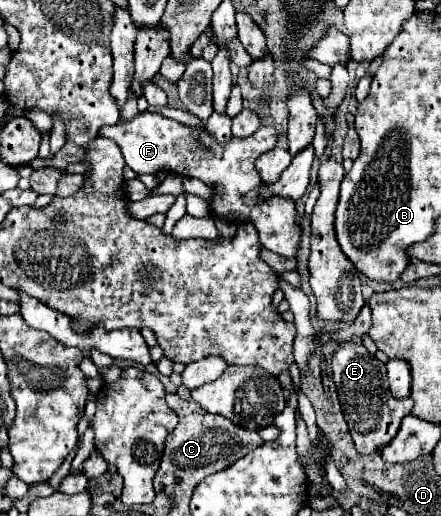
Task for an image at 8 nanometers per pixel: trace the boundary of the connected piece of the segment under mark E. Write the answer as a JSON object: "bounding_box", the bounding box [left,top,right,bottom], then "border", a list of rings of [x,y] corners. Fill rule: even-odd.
{"bounding_box":[332,342,412,456],"border":[[[344,342],[342,346],[338,346],[332,356],[332,372],[342,412],[348,422],[358,454],[360,456],[378,454],[380,448],[386,446],[396,436],[402,418],[412,412],[412,398],[398,400],[392,396],[388,388],[386,366],[380,360],[376,360],[376,356],[372,356],[362,344]]]}

